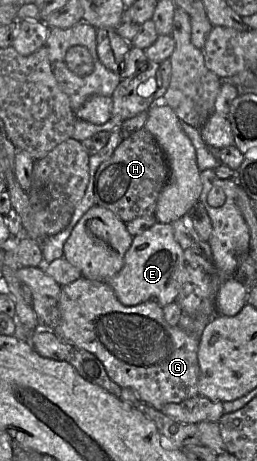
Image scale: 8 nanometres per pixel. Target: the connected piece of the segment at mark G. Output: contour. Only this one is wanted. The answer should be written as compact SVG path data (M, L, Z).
M81 277L62 286L58 309L58 324L52 331L75 348L97 356L111 380L121 388L132 389L143 405L161 411L166 404L199 394L200 338L178 325L169 325L156 301L125 306L106 282Z

